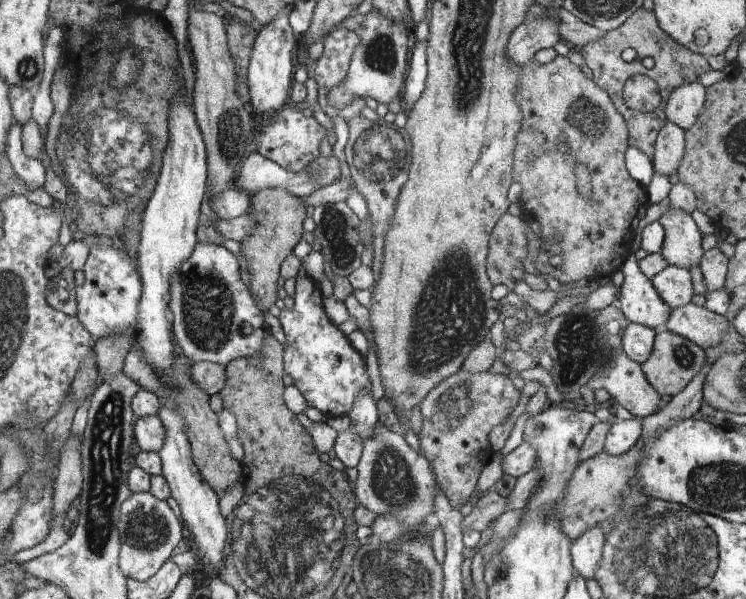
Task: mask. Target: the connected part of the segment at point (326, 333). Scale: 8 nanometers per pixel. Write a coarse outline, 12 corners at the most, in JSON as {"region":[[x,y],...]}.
{"region":[[312,278],[281,310],[286,374],[326,416],[372,392]]}

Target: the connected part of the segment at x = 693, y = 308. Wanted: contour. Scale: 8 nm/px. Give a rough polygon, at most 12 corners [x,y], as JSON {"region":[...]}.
{"region":[[696,304],[673,309],[664,329],[705,349],[726,338],[725,315]]}

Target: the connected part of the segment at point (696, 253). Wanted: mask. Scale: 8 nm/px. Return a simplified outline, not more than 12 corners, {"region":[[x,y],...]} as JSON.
{"region":[[671,208],[659,220],[669,264],[699,266],[704,250],[692,215]]}

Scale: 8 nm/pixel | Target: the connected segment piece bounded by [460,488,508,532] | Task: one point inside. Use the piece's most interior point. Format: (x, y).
(490, 506)

